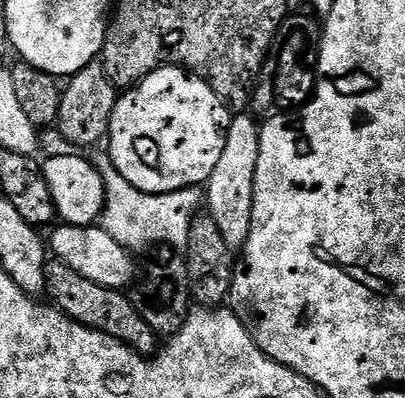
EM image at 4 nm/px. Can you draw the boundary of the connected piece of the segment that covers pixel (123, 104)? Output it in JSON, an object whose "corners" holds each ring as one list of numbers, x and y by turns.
{"corners":[[162,66,119,97,112,112,108,153,114,167,145,194,171,194,209,182,220,156,232,110,203,80,180,66]]}

